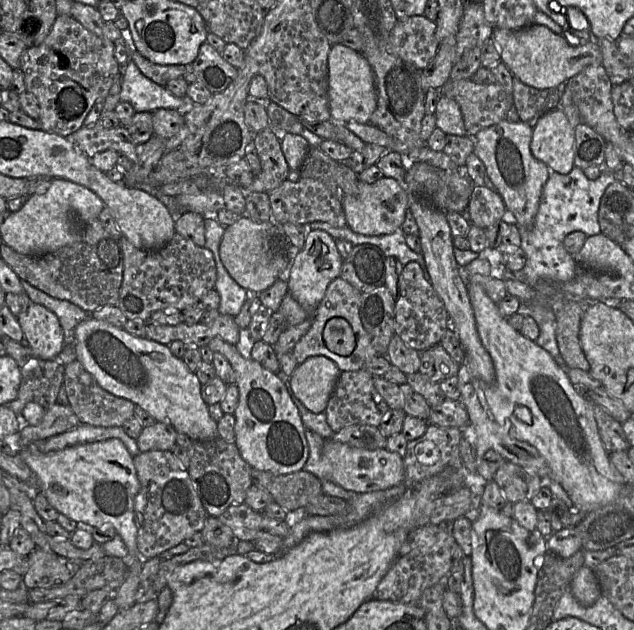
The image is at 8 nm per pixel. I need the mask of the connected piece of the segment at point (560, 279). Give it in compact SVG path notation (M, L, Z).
M576 166L566 175L549 169L549 178L542 190L533 225L530 230L522 229L520 247L526 253L526 263L521 272L528 284L545 288L550 283L561 284L576 278L578 266L566 250L564 239L575 231L587 236L601 234L598 222L600 200L606 188L618 181L617 176L616 173L605 171L597 179L590 180L583 169Z

